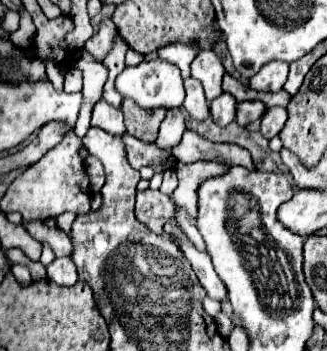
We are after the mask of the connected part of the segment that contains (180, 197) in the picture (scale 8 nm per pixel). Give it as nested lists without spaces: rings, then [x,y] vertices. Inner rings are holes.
[[[196,161],[190,165],[182,165],[176,163],[174,171],[178,175],[178,187],[172,195],[172,201],[178,207],[184,207],[188,211],[188,215],[192,219],[196,219],[198,213],[198,185],[202,185],[202,181],[212,179],[212,177],[220,177],[224,173],[228,173],[228,165],[218,163],[218,161]]]

